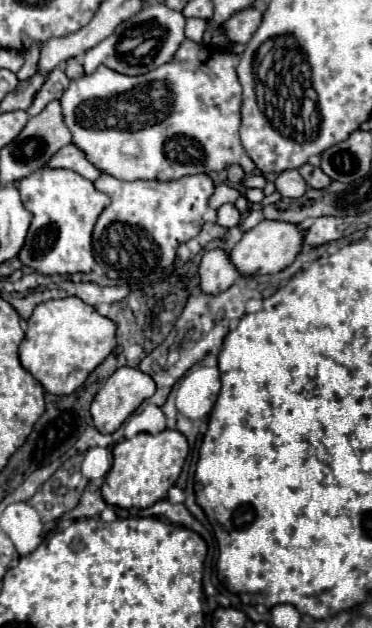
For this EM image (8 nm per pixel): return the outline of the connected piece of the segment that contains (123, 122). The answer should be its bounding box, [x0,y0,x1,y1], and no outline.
[61,39,255,181]

